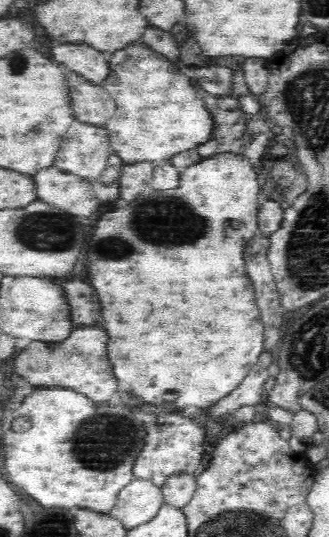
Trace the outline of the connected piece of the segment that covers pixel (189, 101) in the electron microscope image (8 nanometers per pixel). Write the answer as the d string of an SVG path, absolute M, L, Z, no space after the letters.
M131 42L128 46L111 52L107 61L110 76L107 76L101 85L114 99L117 107L114 121L106 126L109 148L124 163L156 164L168 161L177 152L194 149L197 144L202 144L209 139L212 128L210 113L206 109L203 98L190 84L190 78L184 76L174 62L142 42Z

